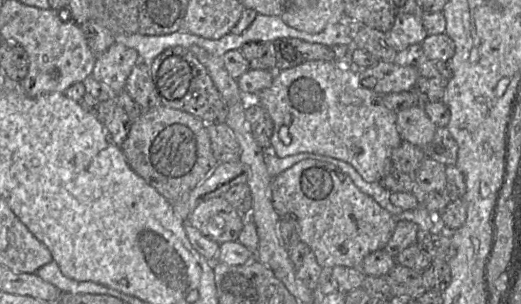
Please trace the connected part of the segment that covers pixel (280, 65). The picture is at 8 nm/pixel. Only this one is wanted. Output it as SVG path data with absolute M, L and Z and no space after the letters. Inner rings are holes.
M281 38L271 43L276 71L284 71L312 61L335 62L332 47L294 38Z

